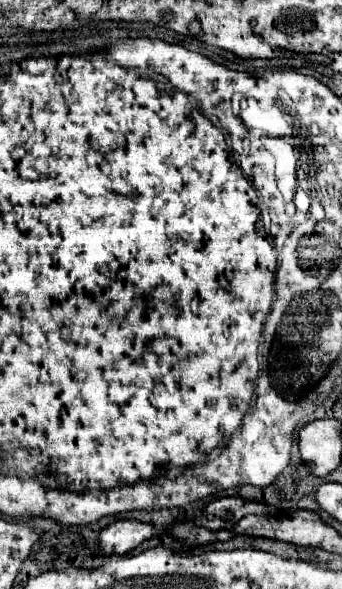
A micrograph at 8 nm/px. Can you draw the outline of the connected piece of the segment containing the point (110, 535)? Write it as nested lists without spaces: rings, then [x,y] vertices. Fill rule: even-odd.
[[[117,520],[99,534],[99,550],[103,554],[127,554],[141,542],[159,534],[159,526],[137,520]]]

